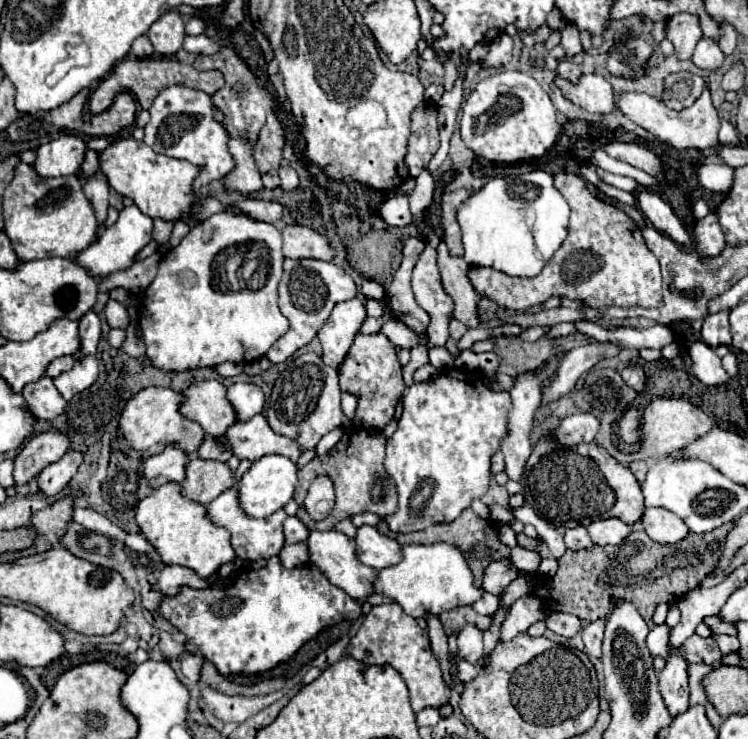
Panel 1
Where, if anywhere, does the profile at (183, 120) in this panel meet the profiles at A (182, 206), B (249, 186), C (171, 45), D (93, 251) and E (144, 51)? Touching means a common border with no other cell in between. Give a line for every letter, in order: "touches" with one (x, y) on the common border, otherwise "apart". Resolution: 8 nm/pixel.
A: touches (176, 158)
B: touches (233, 159)
C: apart
D: apart
E: apart

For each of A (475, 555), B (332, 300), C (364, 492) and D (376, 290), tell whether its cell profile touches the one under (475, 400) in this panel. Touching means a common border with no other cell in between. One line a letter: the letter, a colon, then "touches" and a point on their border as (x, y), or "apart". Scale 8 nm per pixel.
A: touches (432, 524)
B: apart
C: touches (392, 479)
D: apart

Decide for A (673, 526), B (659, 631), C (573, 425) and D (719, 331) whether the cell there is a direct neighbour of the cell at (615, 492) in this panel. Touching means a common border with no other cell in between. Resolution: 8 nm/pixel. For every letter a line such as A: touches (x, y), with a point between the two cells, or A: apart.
A: touches (640, 516)
B: apart
C: touches (568, 444)
D: apart

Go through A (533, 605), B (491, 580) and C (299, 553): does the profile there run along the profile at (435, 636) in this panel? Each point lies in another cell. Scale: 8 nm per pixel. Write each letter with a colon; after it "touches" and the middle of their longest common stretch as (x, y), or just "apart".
A: apart
B: apart
C: apart

